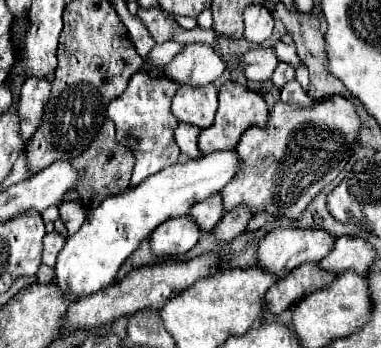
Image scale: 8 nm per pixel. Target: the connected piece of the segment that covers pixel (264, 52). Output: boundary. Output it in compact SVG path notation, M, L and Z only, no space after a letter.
M253 48L247 50L243 56L239 56L239 68L245 74L245 78L257 82L271 80L277 62L279 58L271 48Z

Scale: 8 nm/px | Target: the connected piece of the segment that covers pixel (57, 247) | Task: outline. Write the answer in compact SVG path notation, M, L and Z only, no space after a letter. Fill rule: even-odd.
M49 232L45 238L43 238L43 264L47 266L55 266L55 260L57 260L57 254L61 252L65 240L61 234L57 232Z

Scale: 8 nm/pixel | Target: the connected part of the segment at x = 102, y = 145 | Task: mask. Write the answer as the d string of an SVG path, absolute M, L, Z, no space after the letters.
M105 120L95 140L89 144L89 148L77 156L77 160L71 160L77 168L85 170L85 176L77 184L77 192L81 196L81 202L85 208L95 208L103 198L119 194L121 190L129 188L131 172L133 172L133 154L129 148L121 148L115 144L115 124L111 120Z

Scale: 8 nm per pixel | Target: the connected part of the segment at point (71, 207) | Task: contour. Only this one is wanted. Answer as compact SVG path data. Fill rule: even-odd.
M63 202L59 206L59 218L65 222L67 232L75 234L79 230L79 226L83 224L83 220L85 220L85 210L79 202Z

